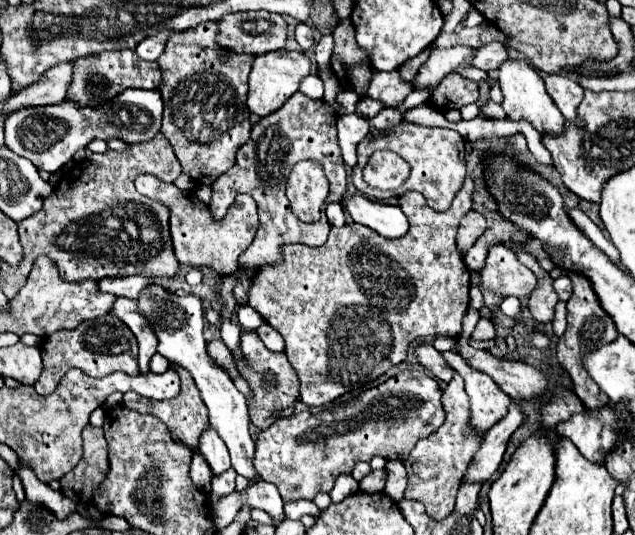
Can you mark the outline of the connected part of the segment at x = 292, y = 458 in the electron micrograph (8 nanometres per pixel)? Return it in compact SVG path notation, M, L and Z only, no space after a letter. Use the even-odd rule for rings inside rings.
M403 370L389 378L387 382L361 392L351 402L325 408L317 414L299 412L291 418L279 418L267 430L259 434L255 450L255 468L265 482L273 482L283 498L283 502L295 502L299 498L313 500L317 492L331 492L333 482L341 474L351 474L353 466L363 460L369 462L373 456L383 456L387 460L405 462L415 442L431 436L445 420L441 406L441 390L437 382L419 370Z

